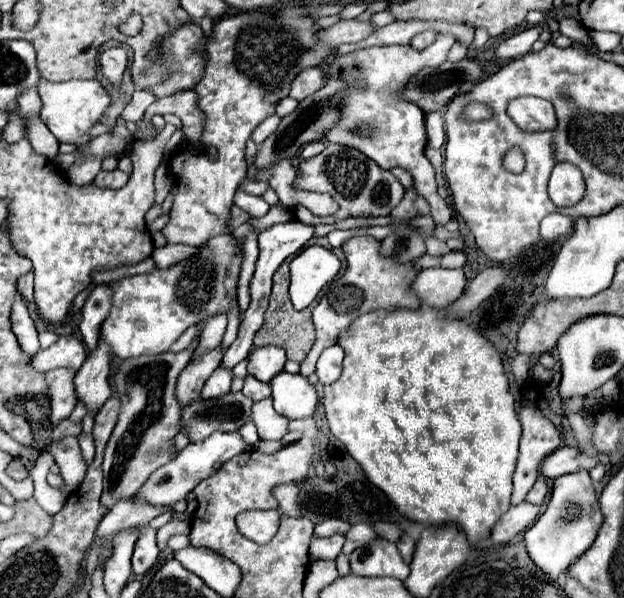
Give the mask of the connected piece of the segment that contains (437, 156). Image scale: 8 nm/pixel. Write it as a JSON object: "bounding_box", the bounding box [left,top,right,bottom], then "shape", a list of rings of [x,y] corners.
{"bounding_box":[427,146,445,186],"shape":[[[429,146],[429,148],[427,148],[427,158],[429,158],[429,162],[433,164],[433,168],[435,168],[435,172],[437,172],[437,182],[439,182],[439,186],[443,186],[443,184],[445,184],[445,176],[443,176],[443,152]]]}

